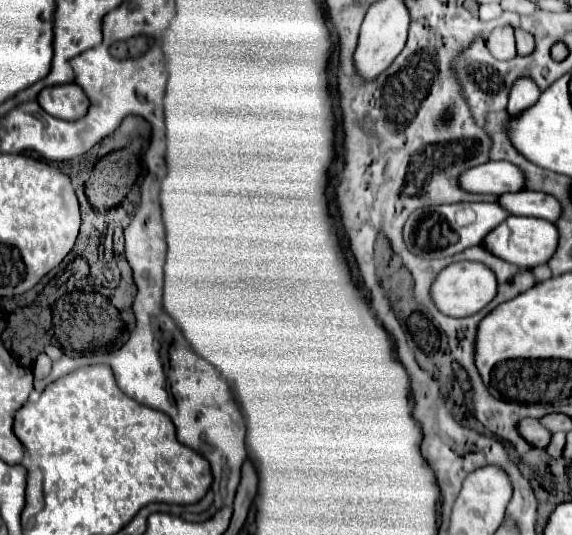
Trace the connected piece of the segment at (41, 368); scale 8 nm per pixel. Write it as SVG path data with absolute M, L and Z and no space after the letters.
M40 353L38 359L36 359L36 363L34 363L34 377L36 379L44 379L50 373L50 365L52 365L50 357L46 353Z

